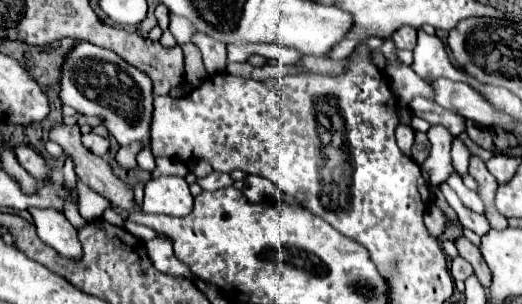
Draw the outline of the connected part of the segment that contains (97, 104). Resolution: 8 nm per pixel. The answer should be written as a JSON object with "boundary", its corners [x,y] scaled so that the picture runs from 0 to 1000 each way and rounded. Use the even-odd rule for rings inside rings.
{"boundary":[[[172,138],[149,145],[126,191],[119,224],[119,342],[130,342],[161,382],[188,382],[211,447],[226,461],[230,480],[272,467],[272,500],[264,500],[264,546],[272,559],[295,559],[295,507],[287,487],[287,395],[295,368],[295,296],[291,263],[268,224],[257,224],[218,164],[180,151]]]}

